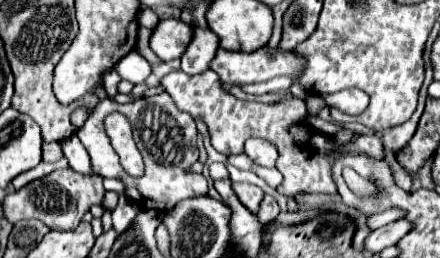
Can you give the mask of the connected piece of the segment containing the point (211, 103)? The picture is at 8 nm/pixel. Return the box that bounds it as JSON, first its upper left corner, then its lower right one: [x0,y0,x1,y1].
[162,70,338,196]

